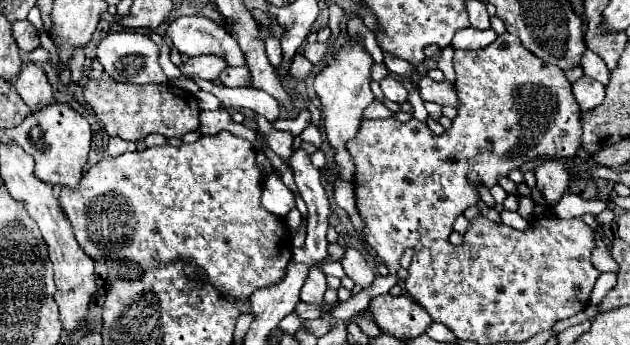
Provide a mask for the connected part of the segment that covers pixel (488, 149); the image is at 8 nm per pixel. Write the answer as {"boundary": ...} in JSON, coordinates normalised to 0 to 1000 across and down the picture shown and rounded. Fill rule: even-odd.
{"boundary":[[[794,101],[784,125],[759,148],[727,142],[721,154],[724,235],[730,310],[727,333],[717,345],[717,368],[702,391],[686,391],[686,380],[660,345],[635,357],[629,345],[594,345],[578,351],[565,403],[552,414],[559,461],[565,472],[568,559],[565,600],[581,641],[581,699],[610,751],[619,797],[610,809],[594,809],[584,838],[559,855],[549,878],[540,878],[524,901],[530,925],[559,925],[565,907],[578,901],[597,855],[616,849],[629,826],[629,780],[635,774],[635,745],[644,716],[660,716],[670,687],[711,693],[717,646],[743,600],[762,583],[759,536],[781,548],[790,513],[806,513],[813,490],[825,490],[848,461],[908,461],[921,426],[921,328],[914,287],[908,275],[908,246],[898,235],[895,206],[883,188],[870,188],[838,142],[829,136],[819,101]]]}

